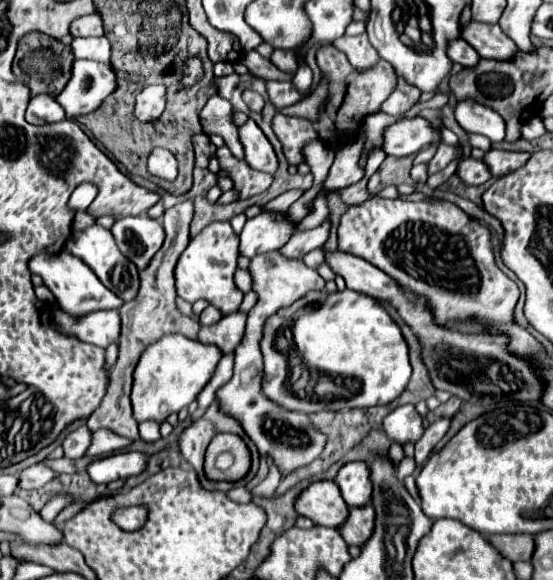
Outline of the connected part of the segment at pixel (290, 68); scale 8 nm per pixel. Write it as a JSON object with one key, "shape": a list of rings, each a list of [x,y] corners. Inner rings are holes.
{"shape":[[[275,50],[273,56],[271,56],[271,62],[281,70],[281,72],[287,72],[287,74],[293,74],[297,70],[297,58],[293,56],[293,52],[289,50]]]}

